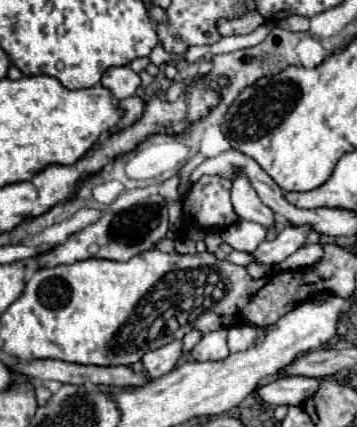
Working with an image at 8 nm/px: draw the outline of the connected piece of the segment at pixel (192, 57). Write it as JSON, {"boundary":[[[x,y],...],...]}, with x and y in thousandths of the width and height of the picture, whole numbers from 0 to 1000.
{"boundary":[[[535,108],[518,124],[518,138],[529,148],[541,148],[563,136],[585,133],[594,122],[597,108]]]}

